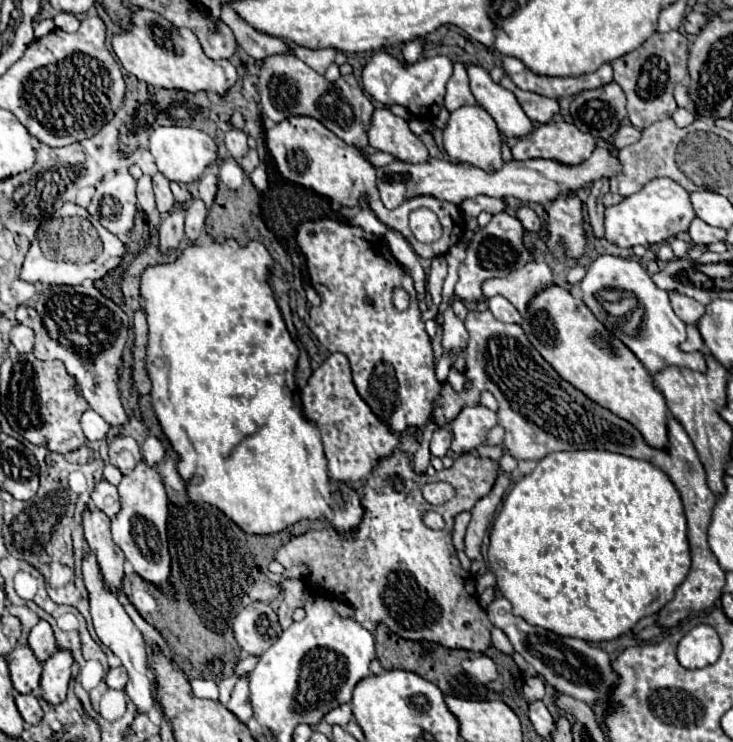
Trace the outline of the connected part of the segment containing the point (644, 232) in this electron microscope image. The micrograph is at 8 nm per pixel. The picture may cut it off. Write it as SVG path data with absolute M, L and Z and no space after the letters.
M659 177L647 183L641 191L625 197L619 205L605 209L605 237L619 247L661 245L667 239L673 239L677 233L687 231L693 217L695 211L691 207L689 193L673 179Z

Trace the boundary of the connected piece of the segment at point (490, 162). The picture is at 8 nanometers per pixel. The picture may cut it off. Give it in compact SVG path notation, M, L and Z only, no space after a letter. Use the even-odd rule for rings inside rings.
M465 105L465 107L451 111L447 125L443 129L443 145L449 157L453 161L471 163L485 171L495 171L503 165L501 141L503 141L503 135L499 133L493 117L481 105Z

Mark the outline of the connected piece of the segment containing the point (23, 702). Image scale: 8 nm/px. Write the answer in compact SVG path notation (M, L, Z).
M15 693L15 705L21 713L21 717L25 719L25 723L29 725L37 725L43 717L43 711L39 707L39 701L35 695L21 695L21 693Z

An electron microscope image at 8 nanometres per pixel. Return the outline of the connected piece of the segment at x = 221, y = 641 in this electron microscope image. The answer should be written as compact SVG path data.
M167 489L169 493L169 523L167 523L167 533L169 533L169 553L171 553L171 575L169 583L173 587L173 595L167 595L165 591L159 591L153 583L147 583L145 579L139 579L139 575L127 575L123 579L123 591L129 597L129 601L137 607L141 617L155 627L161 637L171 645L173 661L179 665L179 669L187 675L187 679L211 679L219 683L221 679L229 677L235 669L235 663L239 661L239 645L235 643L233 629L231 629L231 619L241 609L243 597L247 595L249 583L251 583L251 569L265 569L273 561L273 553L285 545L291 537L303 535L311 529L327 529L331 523L327 519L303 519L291 527L287 527L281 533L271 533L271 535L249 535L243 529L239 529L229 517L225 517L217 507L209 503L195 503L187 497L185 491L173 491Z

